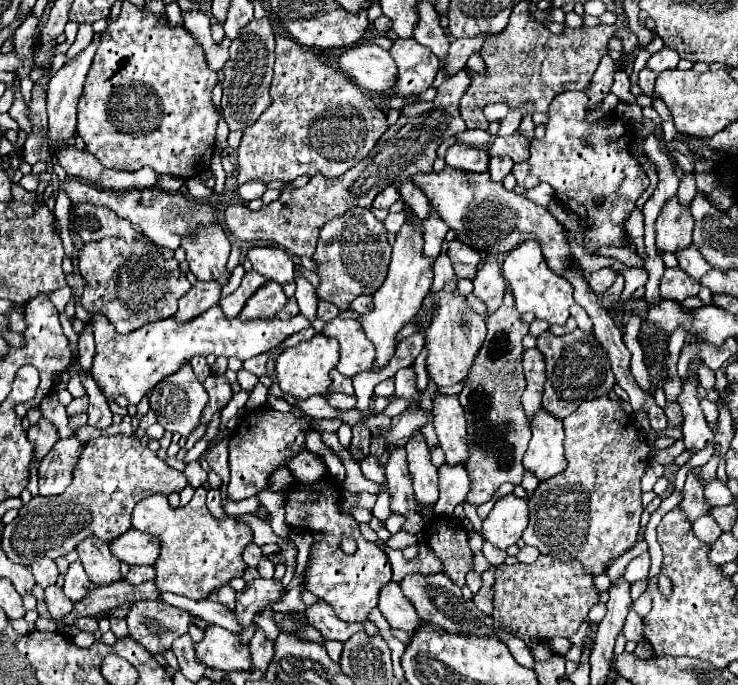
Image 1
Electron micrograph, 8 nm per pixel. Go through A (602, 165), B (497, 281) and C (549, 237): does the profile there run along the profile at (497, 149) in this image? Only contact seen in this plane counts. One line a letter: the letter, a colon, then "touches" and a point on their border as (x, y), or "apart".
A: touches (529, 156)
B: apart
C: apart

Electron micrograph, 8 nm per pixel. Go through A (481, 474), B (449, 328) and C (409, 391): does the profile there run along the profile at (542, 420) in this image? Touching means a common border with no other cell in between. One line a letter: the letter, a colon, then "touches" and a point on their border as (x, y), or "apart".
A: touches (526, 448)
B: apart
C: apart

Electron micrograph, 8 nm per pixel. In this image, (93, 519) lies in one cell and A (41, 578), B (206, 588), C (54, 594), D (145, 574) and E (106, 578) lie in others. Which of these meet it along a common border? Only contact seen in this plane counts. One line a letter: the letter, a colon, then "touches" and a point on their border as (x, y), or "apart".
A: touches (42, 557)
B: touches (143, 499)
C: apart
D: apart
E: touches (90, 536)

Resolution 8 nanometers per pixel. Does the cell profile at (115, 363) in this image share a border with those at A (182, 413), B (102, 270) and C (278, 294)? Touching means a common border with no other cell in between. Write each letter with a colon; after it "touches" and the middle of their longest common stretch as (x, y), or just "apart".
A: touches (166, 376)
B: touches (131, 331)
C: touches (254, 319)

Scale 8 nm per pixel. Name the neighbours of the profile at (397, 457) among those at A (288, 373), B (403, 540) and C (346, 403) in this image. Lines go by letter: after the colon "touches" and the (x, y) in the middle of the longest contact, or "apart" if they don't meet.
A: apart
B: touches (408, 532)
C: apart

